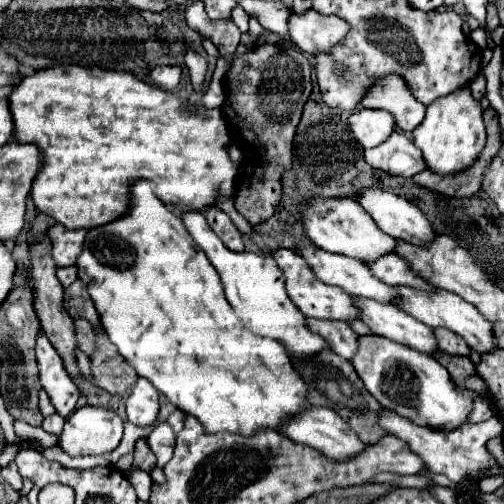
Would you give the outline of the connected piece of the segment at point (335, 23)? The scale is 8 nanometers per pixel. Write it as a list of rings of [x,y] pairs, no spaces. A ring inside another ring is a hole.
[[[308,10],[300,16],[292,14],[288,20],[288,30],[292,42],[300,50],[316,56],[332,52],[332,48],[340,44],[350,32],[350,24],[338,16],[322,16]]]

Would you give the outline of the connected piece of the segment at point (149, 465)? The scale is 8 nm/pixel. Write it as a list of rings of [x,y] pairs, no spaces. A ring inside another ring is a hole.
[[[138,440],[136,446],[134,446],[134,464],[132,464],[132,468],[150,472],[154,468],[154,464],[156,464],[156,458],[154,458],[152,450],[148,448],[146,440]]]

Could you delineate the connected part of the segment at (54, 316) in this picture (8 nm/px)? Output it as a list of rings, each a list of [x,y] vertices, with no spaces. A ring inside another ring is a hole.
[[[44,236],[40,242],[36,242],[30,250],[32,256],[32,266],[30,266],[30,278],[34,282],[34,308],[36,314],[42,322],[42,328],[48,336],[48,340],[52,342],[52,346],[58,350],[60,358],[64,360],[64,368],[68,370],[70,378],[74,380],[74,384],[82,382],[82,374],[76,362],[76,350],[78,350],[78,342],[76,342],[76,330],[74,330],[74,320],[68,316],[68,312],[62,306],[62,298],[64,298],[64,288],[62,284],[56,280],[56,264],[50,256],[50,240]]]

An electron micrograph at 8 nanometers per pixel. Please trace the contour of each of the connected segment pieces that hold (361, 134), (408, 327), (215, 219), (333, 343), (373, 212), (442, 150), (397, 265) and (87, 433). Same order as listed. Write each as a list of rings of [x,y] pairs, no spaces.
[[[358,108],[356,112],[352,112],[348,124],[354,138],[364,148],[374,148],[376,144],[382,144],[396,130],[394,120],[392,116],[388,116],[388,112],[366,108]]]
[[[354,296],[354,306],[360,310],[360,320],[380,336],[386,336],[394,342],[406,344],[420,352],[434,352],[438,348],[434,332],[426,326],[416,322],[410,314],[400,310],[392,304],[382,304],[372,298]]]
[[[208,206],[204,210],[204,216],[208,220],[208,224],[212,226],[212,230],[218,234],[218,238],[234,252],[244,252],[244,242],[242,242],[242,234],[240,230],[232,224],[232,220],[228,218],[228,214],[224,214],[218,206]]]
[[[308,318],[308,328],[320,336],[324,336],[328,346],[342,358],[352,358],[352,352],[356,352],[356,334],[350,330],[346,322],[332,322],[332,320],[316,320]]]
[[[362,188],[358,204],[392,238],[404,238],[410,244],[428,244],[434,230],[426,216],[406,198],[382,188]]]
[[[468,86],[428,106],[424,122],[414,130],[414,144],[422,150],[428,170],[434,174],[458,174],[474,166],[486,146],[486,128],[482,122],[480,102],[472,98]]]
[[[384,254],[378,260],[366,262],[366,266],[372,270],[372,274],[376,278],[380,278],[386,284],[404,284],[404,286],[414,286],[414,288],[422,288],[422,290],[434,288],[428,282],[418,280],[418,276],[406,266],[404,258],[400,258],[396,254]]]
[[[84,406],[66,418],[58,448],[68,456],[96,456],[116,450],[124,426],[116,412],[108,408]]]

